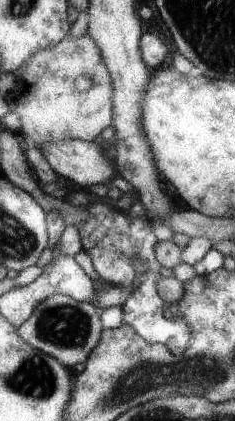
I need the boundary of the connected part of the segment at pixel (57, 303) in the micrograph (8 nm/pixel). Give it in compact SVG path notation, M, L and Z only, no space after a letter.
M54 294L36 304L32 315L17 327L18 335L38 352L57 359L66 369L84 363L103 334L101 309L90 302L79 302L69 295Z

